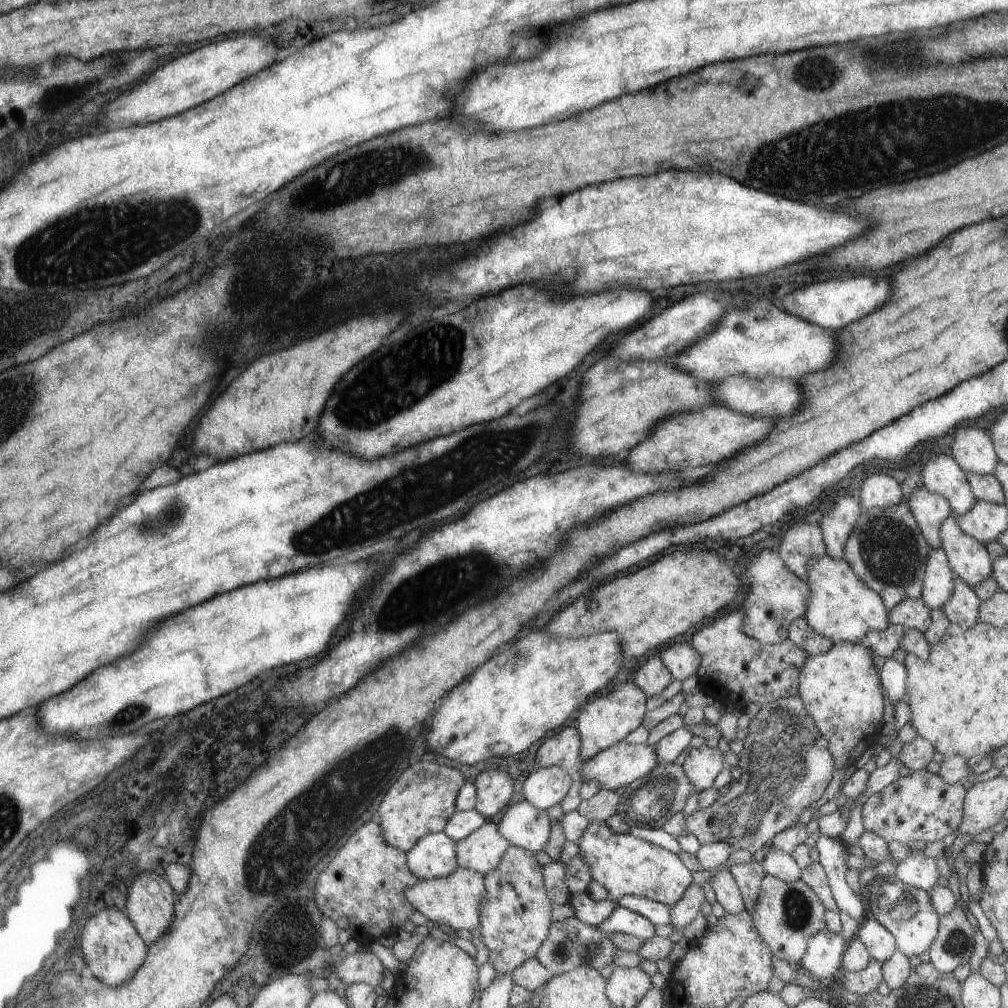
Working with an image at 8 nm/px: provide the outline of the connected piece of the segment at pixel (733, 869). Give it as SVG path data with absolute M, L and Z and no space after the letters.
M751 860L746 863L731 865L728 868L737 881L738 889L742 893L745 911L751 916L758 899L758 892L761 888L765 870L762 868L761 863Z

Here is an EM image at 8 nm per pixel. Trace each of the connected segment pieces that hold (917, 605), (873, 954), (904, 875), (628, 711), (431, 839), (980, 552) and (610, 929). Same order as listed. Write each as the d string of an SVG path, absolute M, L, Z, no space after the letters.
M920 598L901 599L887 613L891 624L904 626L906 629L915 629L924 633L930 626L930 608Z
M871 917L861 921L856 937L865 945L870 958L882 963L897 950L894 936Z
M911 853L899 862L896 862L893 875L906 885L928 892L940 877L935 859L925 857L921 853Z
M621 682L601 694L593 697L590 701L582 704L577 714L577 729L582 733L583 760L595 756L599 751L611 746L617 741L631 738L633 731L641 724L645 714L646 693L632 682Z
M442 830L422 836L406 852L407 868L419 879L436 879L457 868L457 844Z
M949 515L939 525L940 547L946 553L951 572L971 587L981 583L993 570L991 558L983 544L958 527L953 516Z
M615 906L611 914L594 927L603 934L623 933L645 940L655 935L653 926L654 924L651 924L651 921L643 918L643 916L626 908Z

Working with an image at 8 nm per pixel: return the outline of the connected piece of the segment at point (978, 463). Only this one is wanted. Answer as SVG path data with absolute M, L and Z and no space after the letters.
M965 424L957 427L951 436L952 444L946 453L958 463L964 473L986 475L993 472L998 457L990 436L983 430Z

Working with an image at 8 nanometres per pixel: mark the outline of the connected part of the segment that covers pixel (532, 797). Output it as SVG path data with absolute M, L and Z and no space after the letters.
M558 766L538 767L528 774L521 792L527 802L545 810L561 802L571 782L565 769Z

